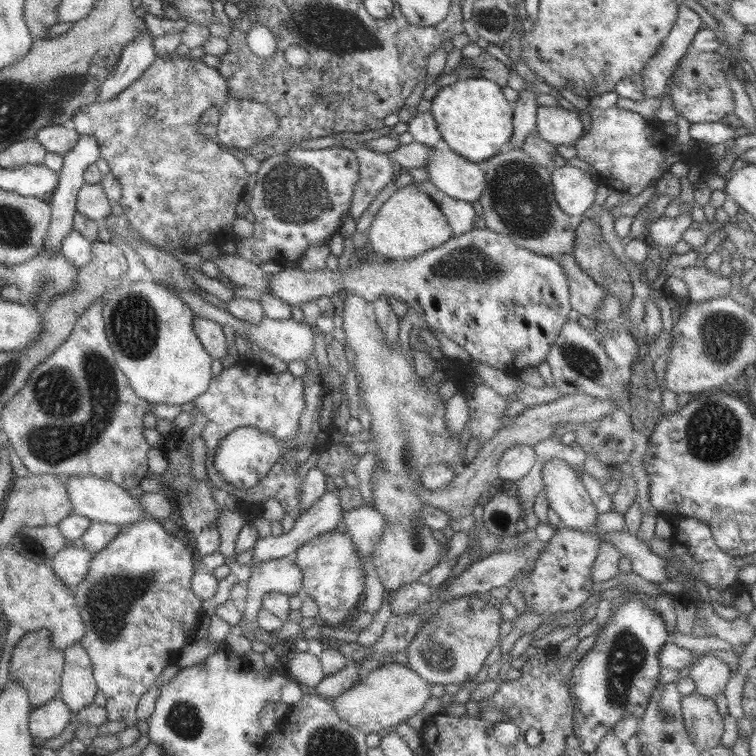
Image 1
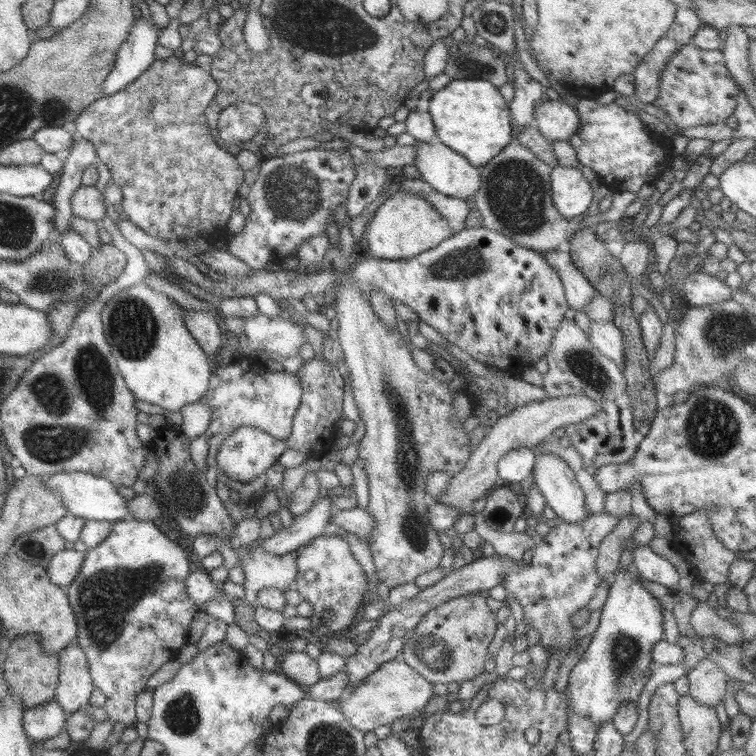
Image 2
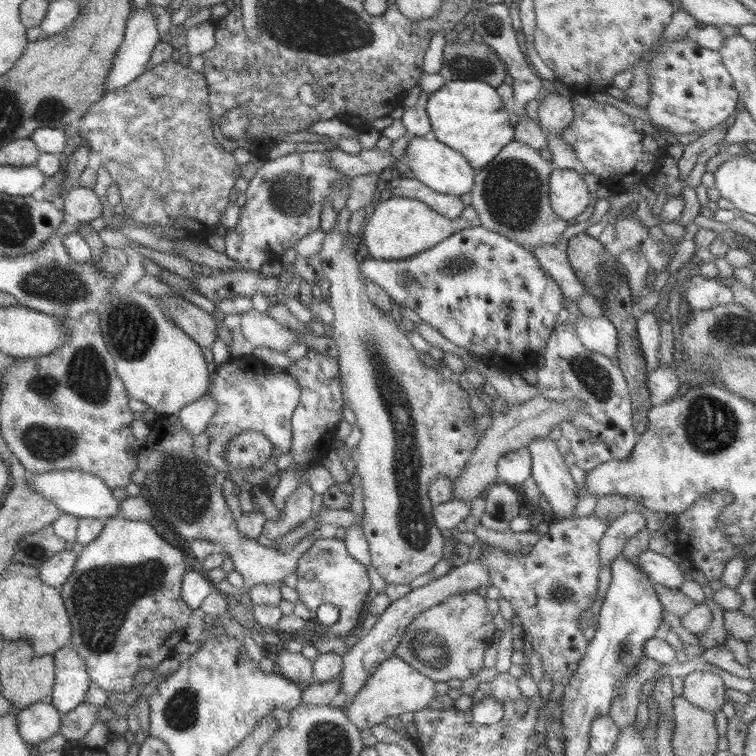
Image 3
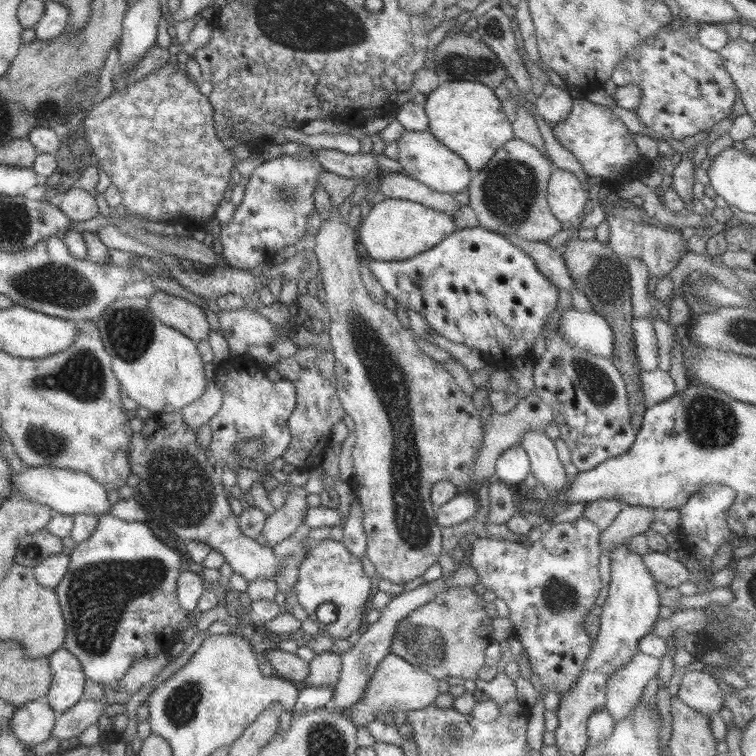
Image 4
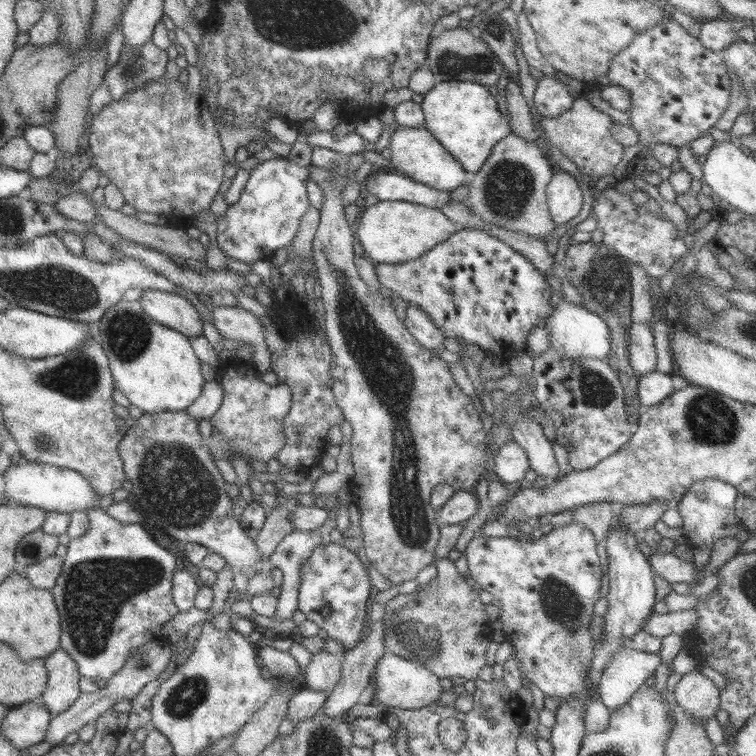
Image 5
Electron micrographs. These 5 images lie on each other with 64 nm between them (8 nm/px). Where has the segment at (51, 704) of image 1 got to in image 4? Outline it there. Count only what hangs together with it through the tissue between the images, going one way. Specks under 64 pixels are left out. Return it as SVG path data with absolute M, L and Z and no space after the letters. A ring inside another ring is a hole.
M39 698L17 708L8 719L9 730L23 746L33 746L47 740L55 723L56 713Z

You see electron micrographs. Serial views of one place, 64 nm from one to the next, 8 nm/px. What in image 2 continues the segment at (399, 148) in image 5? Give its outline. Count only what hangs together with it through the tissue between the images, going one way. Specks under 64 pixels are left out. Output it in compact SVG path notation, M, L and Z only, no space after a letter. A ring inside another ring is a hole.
M415 141L414 144L413 168L417 170L419 180L429 184L435 192L465 200L468 196L473 196L473 193L479 189L477 167L469 164L458 152L451 150L443 143Z

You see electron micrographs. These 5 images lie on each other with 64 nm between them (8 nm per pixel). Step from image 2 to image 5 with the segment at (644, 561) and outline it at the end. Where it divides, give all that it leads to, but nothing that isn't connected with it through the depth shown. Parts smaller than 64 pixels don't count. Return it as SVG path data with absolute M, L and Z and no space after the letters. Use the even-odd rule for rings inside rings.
M653 553L648 557L651 571L665 582L671 584L690 584L700 580L705 574L704 569L700 572L692 562L681 560L673 553Z

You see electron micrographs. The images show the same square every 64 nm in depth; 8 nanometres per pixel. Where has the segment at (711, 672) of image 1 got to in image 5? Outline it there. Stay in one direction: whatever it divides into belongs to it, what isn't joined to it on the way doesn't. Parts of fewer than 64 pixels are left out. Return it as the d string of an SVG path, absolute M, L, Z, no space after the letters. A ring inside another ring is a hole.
M691 670L681 675L670 694L670 701L683 708L693 720L704 722L718 710L719 689L699 671Z

